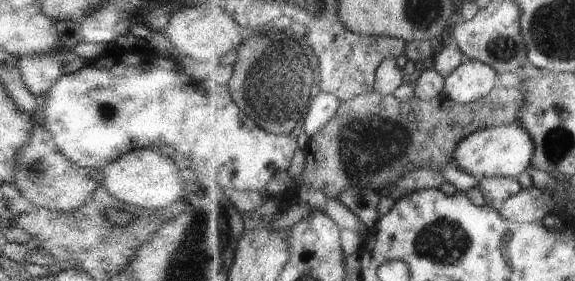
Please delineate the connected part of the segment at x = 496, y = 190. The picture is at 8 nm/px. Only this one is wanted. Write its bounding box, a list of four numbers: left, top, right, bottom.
[479,176,524,209]

